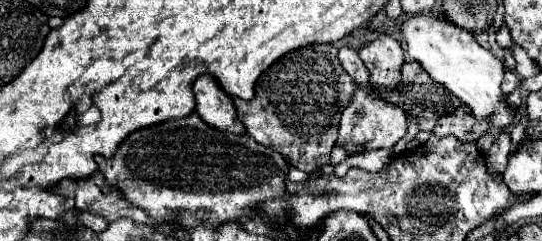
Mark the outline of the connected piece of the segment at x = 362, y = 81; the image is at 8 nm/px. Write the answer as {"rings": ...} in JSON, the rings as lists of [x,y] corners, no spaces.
{"rings":[[[341,47],[337,59],[341,61],[343,69],[347,71],[347,75],[353,79],[353,83],[357,85],[351,103],[347,105],[347,109],[341,113],[341,121],[339,121],[339,139],[337,139],[337,147],[345,149],[349,155],[353,153],[361,153],[361,151],[369,151],[369,149],[389,149],[393,147],[399,139],[405,137],[407,133],[407,115],[401,107],[385,101],[371,85],[369,85],[369,75],[367,69],[363,67],[363,61],[359,59],[357,51],[353,51],[351,47]]]}

